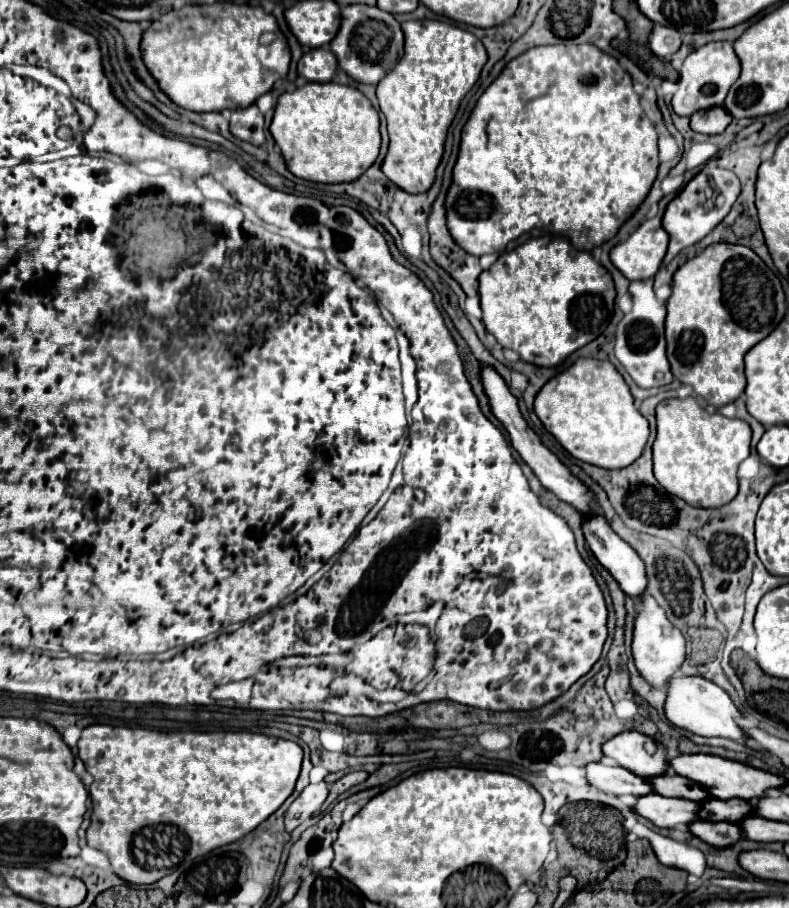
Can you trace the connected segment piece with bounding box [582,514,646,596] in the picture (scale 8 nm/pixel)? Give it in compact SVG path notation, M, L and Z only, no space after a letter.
M600 514L582 518L582 532L584 532L584 538L586 538L590 550L594 552L596 560L614 576L614 580L620 584L620 588L622 588L628 596L640 596L640 594L646 590L644 562L640 562L640 556L608 526L606 518L600 516Z

